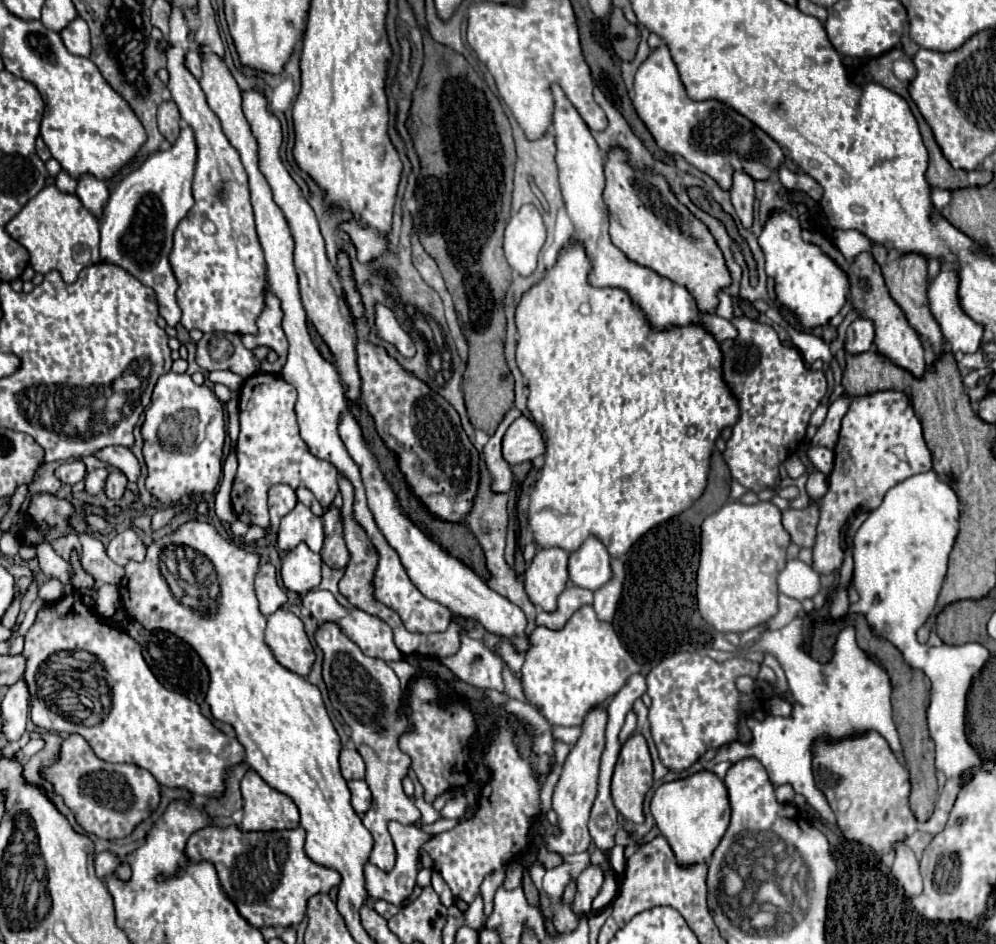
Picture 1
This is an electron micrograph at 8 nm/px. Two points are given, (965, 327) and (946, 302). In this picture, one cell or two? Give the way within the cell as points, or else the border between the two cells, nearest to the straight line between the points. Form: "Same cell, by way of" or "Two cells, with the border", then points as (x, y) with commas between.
Same cell, by way of (967, 325)

